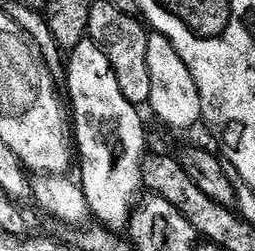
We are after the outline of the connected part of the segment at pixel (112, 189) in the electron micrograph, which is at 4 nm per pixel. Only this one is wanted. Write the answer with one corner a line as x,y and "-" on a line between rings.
84,42
75,49
75,69
71,72
71,84
79,91
83,112
91,123
79,132
83,156
87,159
83,164
81,185
87,193
94,219
101,220
106,229
119,234
127,223
132,223
131,203
135,195
145,188
143,169
149,159
147,128
139,113
142,111
125,96
119,75
115,73
106,51
98,43
95,44

